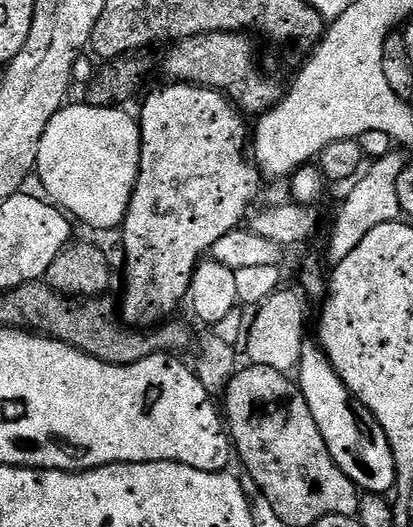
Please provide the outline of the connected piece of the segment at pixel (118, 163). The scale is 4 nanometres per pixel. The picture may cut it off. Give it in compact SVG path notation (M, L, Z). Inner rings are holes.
M71 104L50 118L38 146L35 175L40 176L47 195L69 217L92 228L119 229L140 169L140 125L120 108Z

